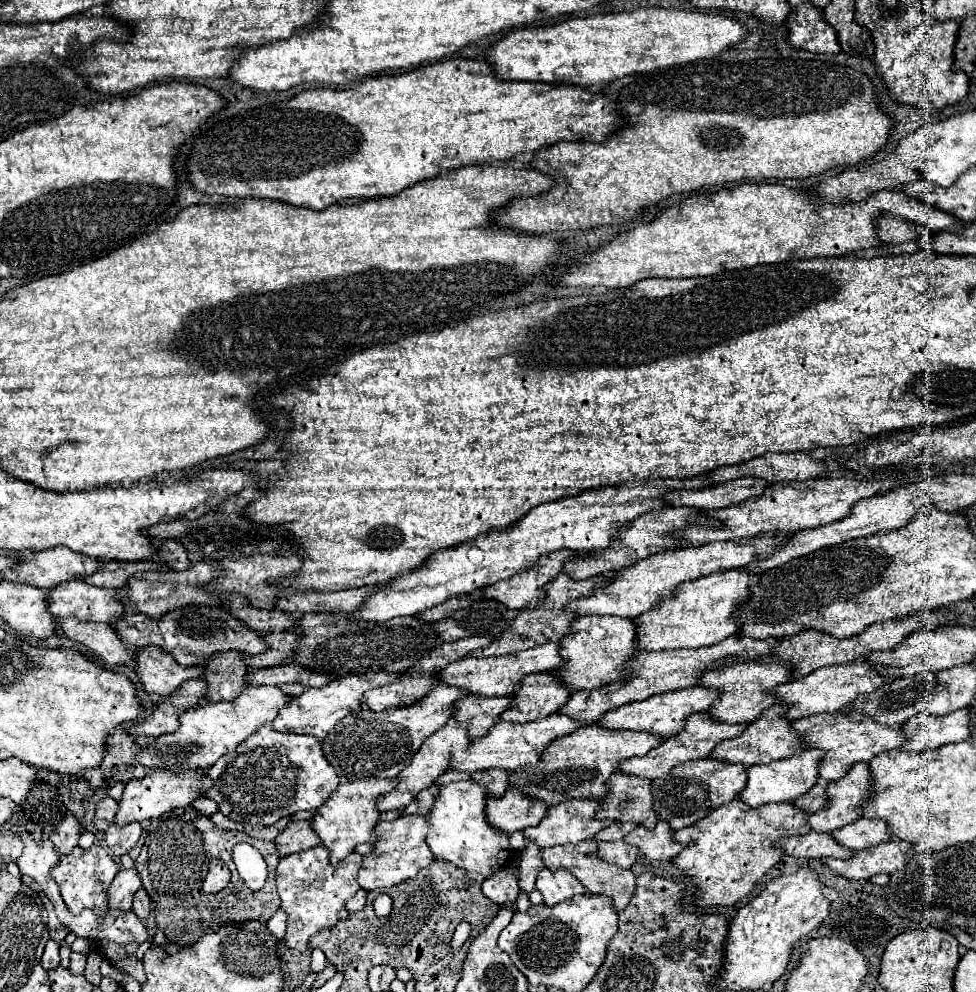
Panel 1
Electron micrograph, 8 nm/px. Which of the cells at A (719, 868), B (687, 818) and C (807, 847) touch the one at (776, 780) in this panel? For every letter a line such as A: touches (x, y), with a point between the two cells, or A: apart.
A: touches (762, 804)
B: touches (746, 782)
C: apart

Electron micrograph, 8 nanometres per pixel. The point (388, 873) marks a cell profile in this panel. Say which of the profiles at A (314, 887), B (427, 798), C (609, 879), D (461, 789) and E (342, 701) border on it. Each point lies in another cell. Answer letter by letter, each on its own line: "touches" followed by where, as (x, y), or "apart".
A: touches (358, 873)
B: touches (416, 812)
C: apart
D: touches (426, 839)
E: apart

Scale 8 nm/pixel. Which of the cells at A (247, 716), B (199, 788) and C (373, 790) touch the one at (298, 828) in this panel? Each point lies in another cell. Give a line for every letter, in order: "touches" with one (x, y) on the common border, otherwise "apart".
A: apart
B: apart
C: touches (315, 831)

